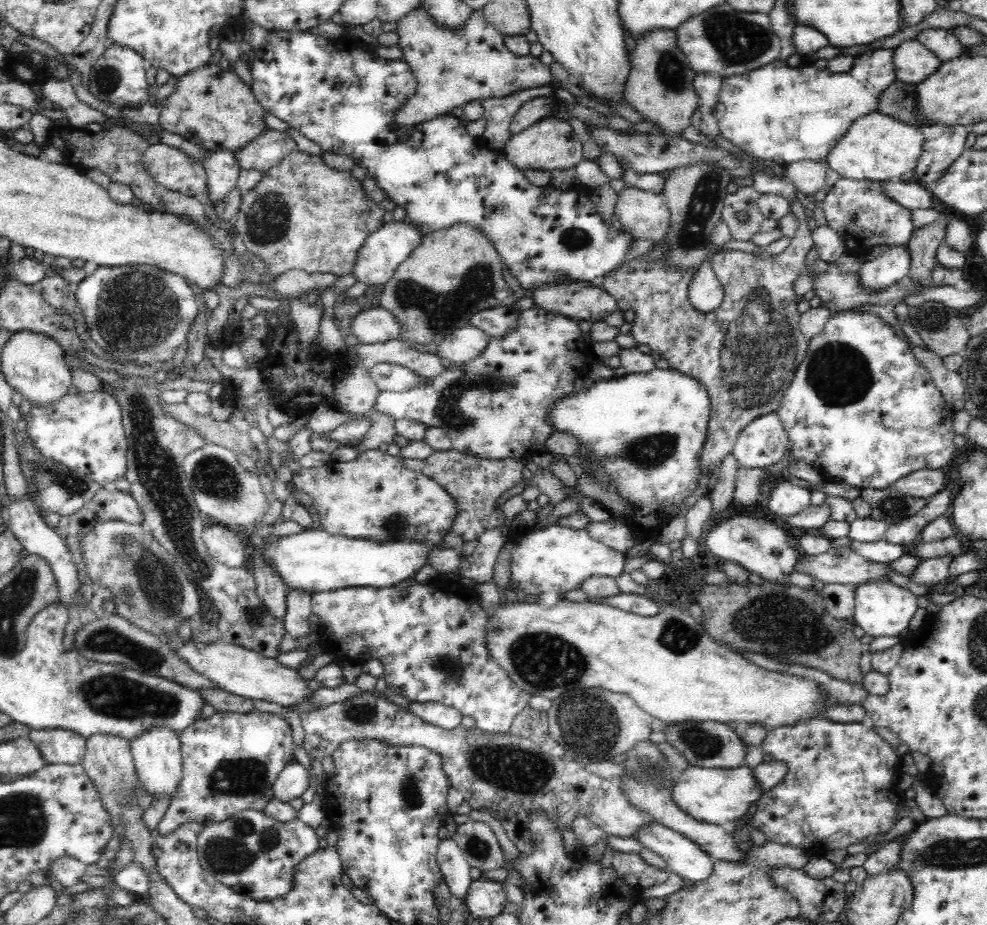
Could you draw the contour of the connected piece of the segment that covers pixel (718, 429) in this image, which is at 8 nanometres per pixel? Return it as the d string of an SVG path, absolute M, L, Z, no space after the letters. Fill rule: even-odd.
M794 201L789 210L797 216L799 227L796 236L791 239L790 246L784 252L768 257L740 250L711 253L710 265L724 291L720 306L712 312L700 312L690 306L688 282L693 276L690 271L678 273L672 267L664 267L656 261L644 263L644 259L638 257L624 263L617 271L612 271L603 278L604 292L616 299L619 310L622 313L632 310L634 313L628 335L634 337L636 346L646 345L650 352L665 358L670 368L698 380L707 388L711 411L707 439L699 456L702 473L710 472L714 466L721 464L722 459L731 454L737 436L749 422L760 415L774 413L794 379L797 366L806 354L808 339L799 327L801 312L798 311L798 294L794 292L793 284L803 270L806 253L814 245L812 233L807 230L804 219L806 209L802 203Z

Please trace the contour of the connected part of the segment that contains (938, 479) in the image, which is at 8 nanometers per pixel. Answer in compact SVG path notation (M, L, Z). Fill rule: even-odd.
M922 469L903 476L892 487L914 498L928 500L944 488L944 482L946 482L946 476L942 472L942 469Z

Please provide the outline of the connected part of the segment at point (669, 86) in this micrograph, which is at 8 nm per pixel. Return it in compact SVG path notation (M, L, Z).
M658 29L646 33L637 40L630 56L630 70L622 88L623 103L640 113L645 118L644 123L656 125L663 138L683 138L683 131L691 126L692 117L700 106L693 87L696 75L676 44L674 31Z

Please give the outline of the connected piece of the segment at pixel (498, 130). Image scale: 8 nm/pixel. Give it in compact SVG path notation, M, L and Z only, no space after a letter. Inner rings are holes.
M542 85L516 91L504 98L486 98L474 100L484 108L483 120L486 122L483 139L492 151L501 151L511 138L510 126L520 108L535 97L555 96L552 85Z

